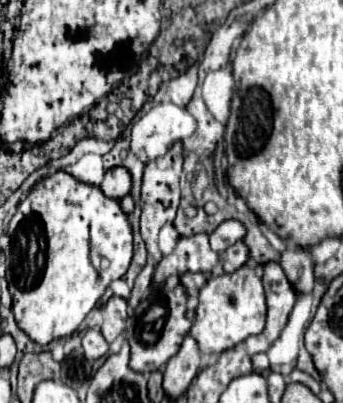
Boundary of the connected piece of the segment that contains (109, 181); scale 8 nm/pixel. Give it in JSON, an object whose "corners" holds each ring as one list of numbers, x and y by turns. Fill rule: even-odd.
{"corners":[[115,167,105,173,101,191,111,199,123,199,131,191,131,175,125,167]]}

